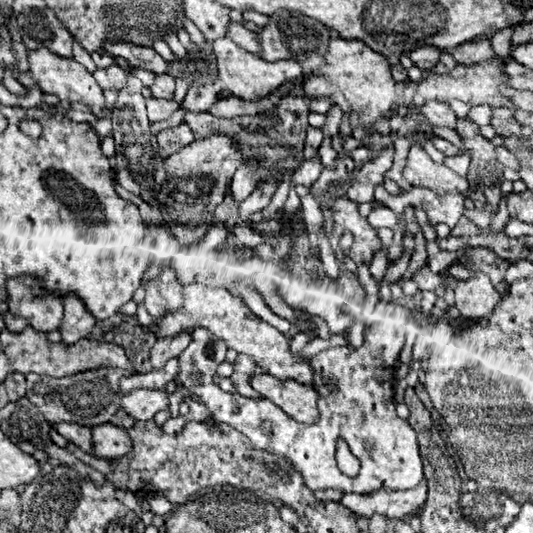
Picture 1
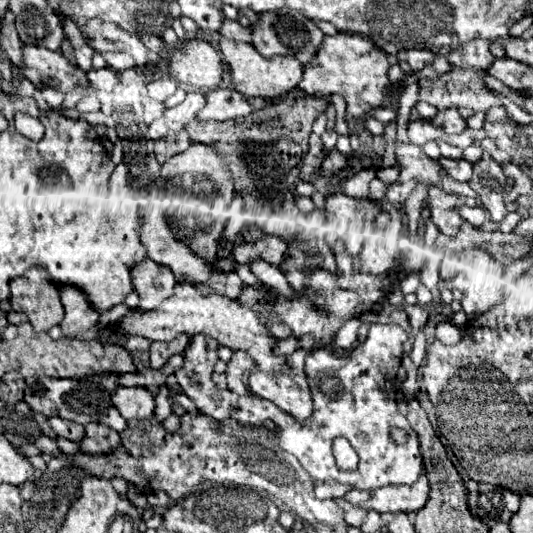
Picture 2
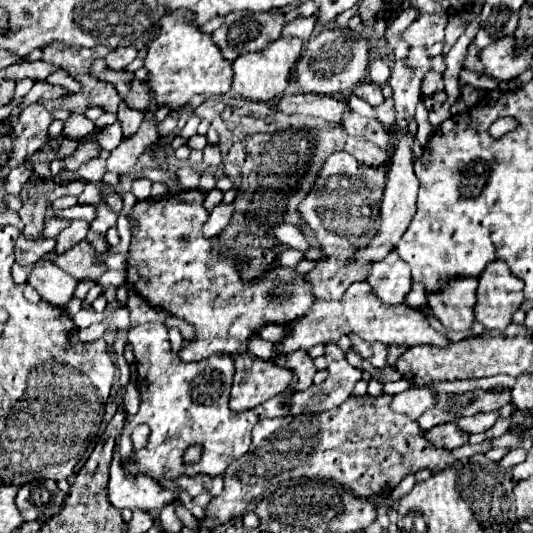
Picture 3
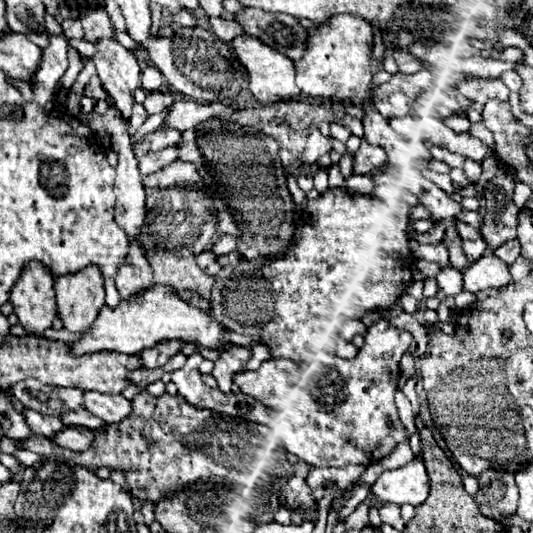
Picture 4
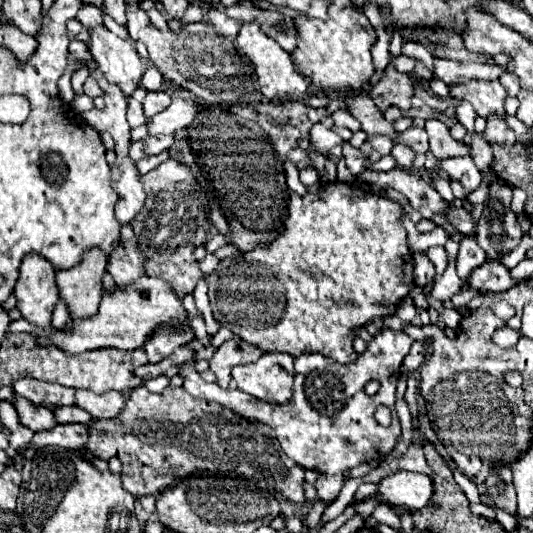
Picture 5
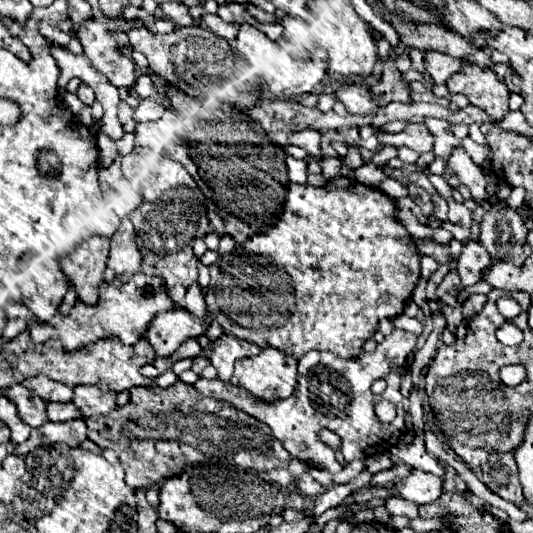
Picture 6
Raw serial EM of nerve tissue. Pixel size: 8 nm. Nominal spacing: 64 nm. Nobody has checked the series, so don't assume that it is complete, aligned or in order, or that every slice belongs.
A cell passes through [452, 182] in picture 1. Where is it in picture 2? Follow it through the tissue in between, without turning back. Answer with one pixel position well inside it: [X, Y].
[415, 164]

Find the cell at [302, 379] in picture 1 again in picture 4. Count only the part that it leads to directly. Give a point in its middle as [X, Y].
[161, 315]

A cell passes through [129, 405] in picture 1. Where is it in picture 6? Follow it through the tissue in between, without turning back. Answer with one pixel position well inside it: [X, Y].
[90, 399]

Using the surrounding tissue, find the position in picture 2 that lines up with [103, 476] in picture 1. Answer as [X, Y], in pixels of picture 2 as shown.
[102, 475]

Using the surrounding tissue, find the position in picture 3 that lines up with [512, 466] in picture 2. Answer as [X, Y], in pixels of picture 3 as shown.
[24, 465]

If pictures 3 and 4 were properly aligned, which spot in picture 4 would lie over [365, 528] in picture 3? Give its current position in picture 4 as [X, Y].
[165, 532]

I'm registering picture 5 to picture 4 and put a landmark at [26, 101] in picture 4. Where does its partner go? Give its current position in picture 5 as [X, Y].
[28, 97]

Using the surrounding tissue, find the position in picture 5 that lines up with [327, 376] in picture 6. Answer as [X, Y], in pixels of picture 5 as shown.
[323, 380]

